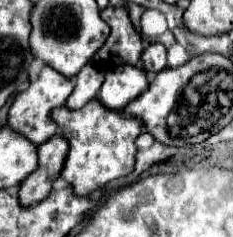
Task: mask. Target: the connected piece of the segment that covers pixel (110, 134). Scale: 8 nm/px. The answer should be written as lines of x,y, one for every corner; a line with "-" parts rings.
96,99
86,103
82,109
66,109
58,107
52,111
52,121
58,125
62,137
70,143
70,151
64,161
64,169
60,177
72,187
76,197
88,195
104,183
126,177
134,169
136,147
134,141
142,131
142,123
138,119
126,117
124,113
104,109

